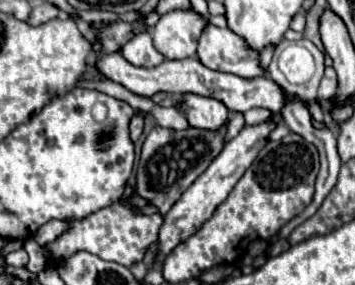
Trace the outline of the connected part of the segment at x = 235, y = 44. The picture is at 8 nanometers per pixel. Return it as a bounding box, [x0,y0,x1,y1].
[197,25,267,79]

